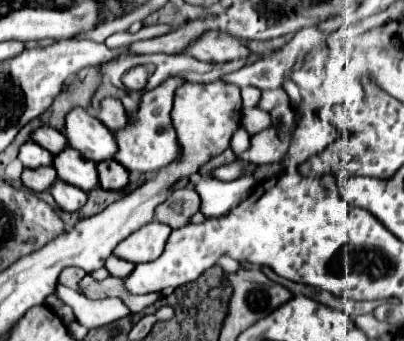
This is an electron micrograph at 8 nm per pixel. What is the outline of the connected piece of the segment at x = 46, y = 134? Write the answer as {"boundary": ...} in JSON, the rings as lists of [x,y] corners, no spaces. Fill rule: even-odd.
{"boundary":[[[40,127],[40,129],[36,129],[32,133],[32,139],[38,145],[42,145],[44,149],[48,149],[52,155],[56,155],[56,153],[60,153],[60,151],[64,151],[68,147],[66,135],[60,133],[60,131],[56,131],[56,129],[52,129],[52,127]]]}

